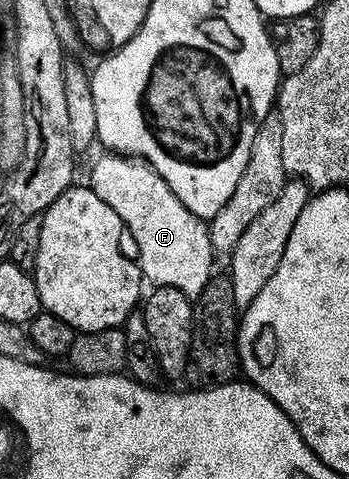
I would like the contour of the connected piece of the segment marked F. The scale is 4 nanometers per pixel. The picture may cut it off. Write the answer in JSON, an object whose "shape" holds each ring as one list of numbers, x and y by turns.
{"shape":[[104,154,92,168,90,186,125,226,127,235,136,243,135,259,149,285,182,290,189,298,202,294,206,282,214,275,212,243,208,224,186,210,180,199,166,186,145,160,123,154]]}

